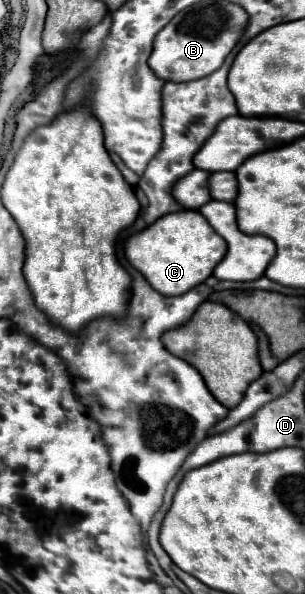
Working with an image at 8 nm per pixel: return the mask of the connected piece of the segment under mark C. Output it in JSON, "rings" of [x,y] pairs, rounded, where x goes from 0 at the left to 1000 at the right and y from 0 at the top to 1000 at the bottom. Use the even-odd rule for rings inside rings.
{"rings":[[[593,354],[521,367],[410,407],[410,431],[534,498],[587,498],[666,478],[731,438],[744,411],[646,354]]]}

